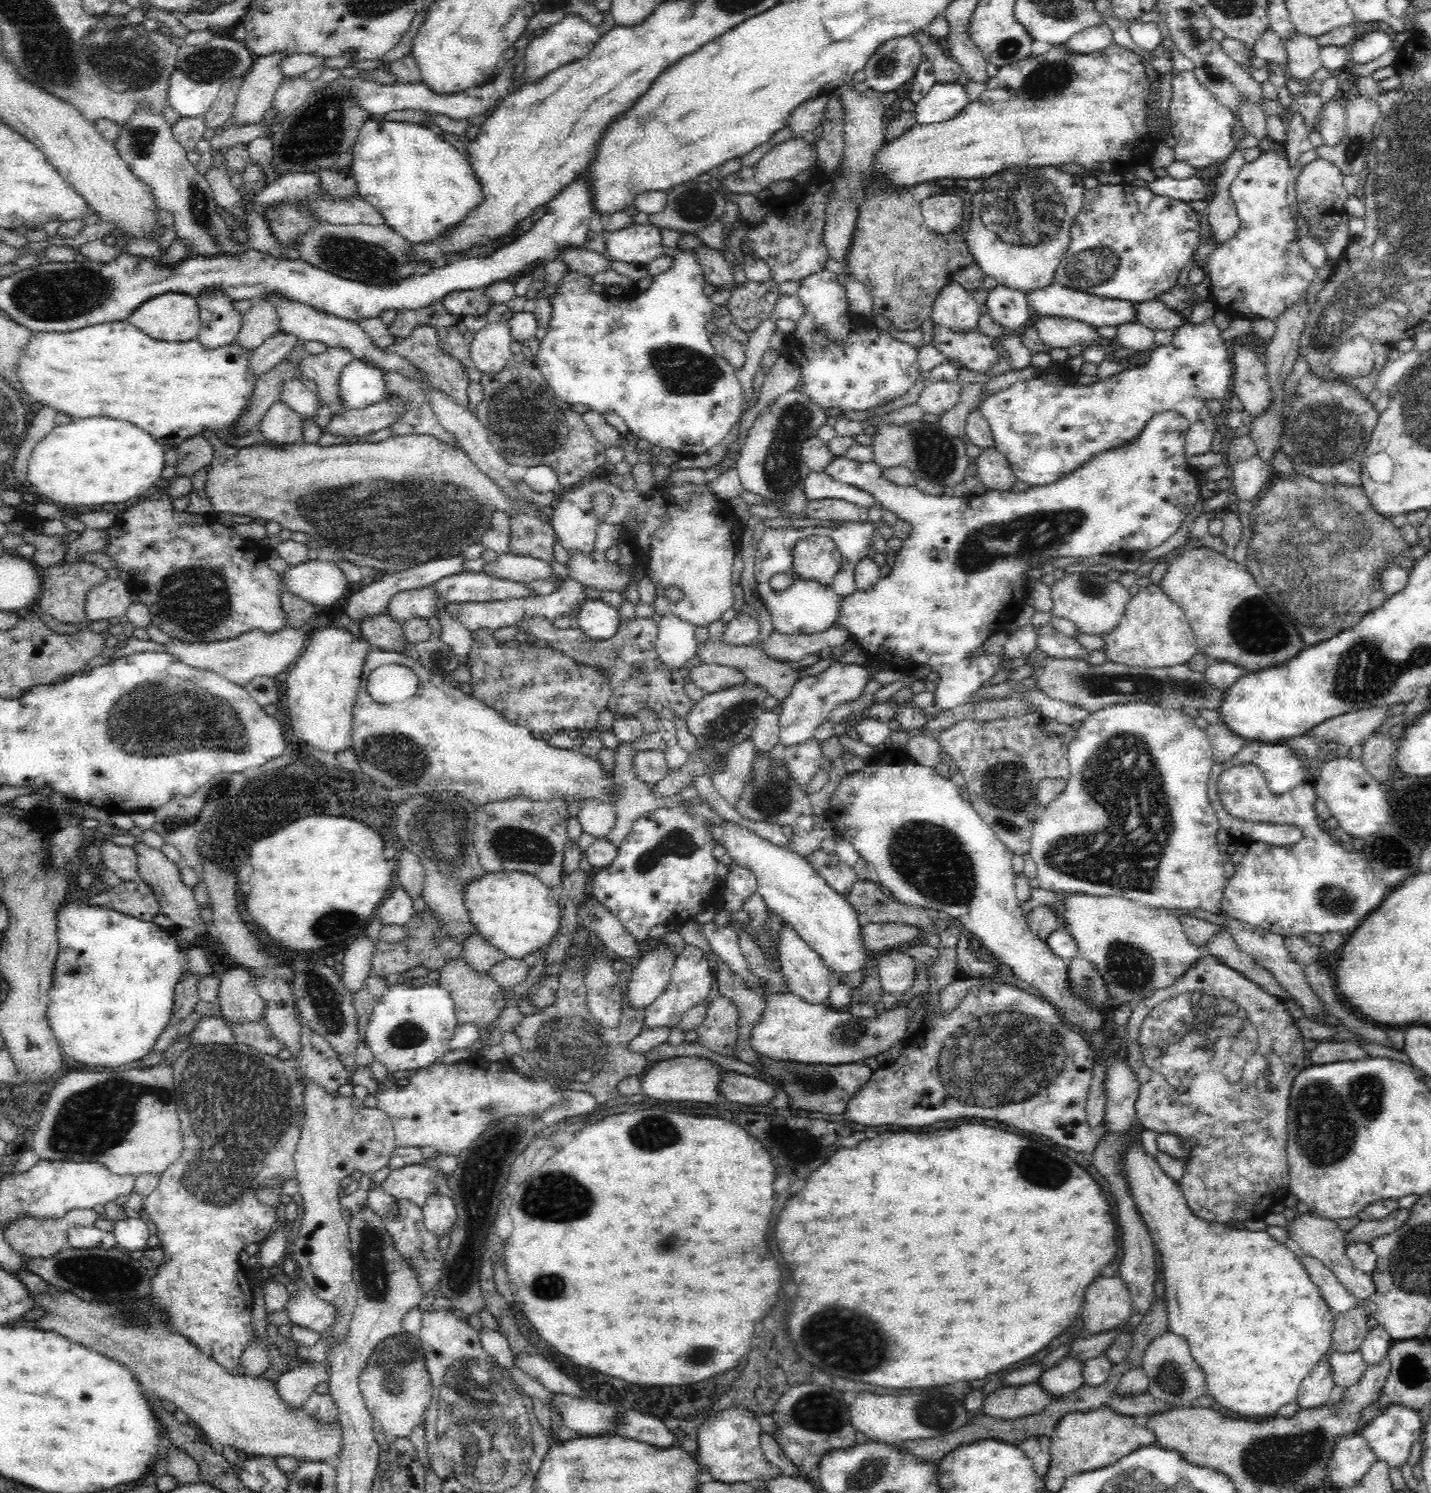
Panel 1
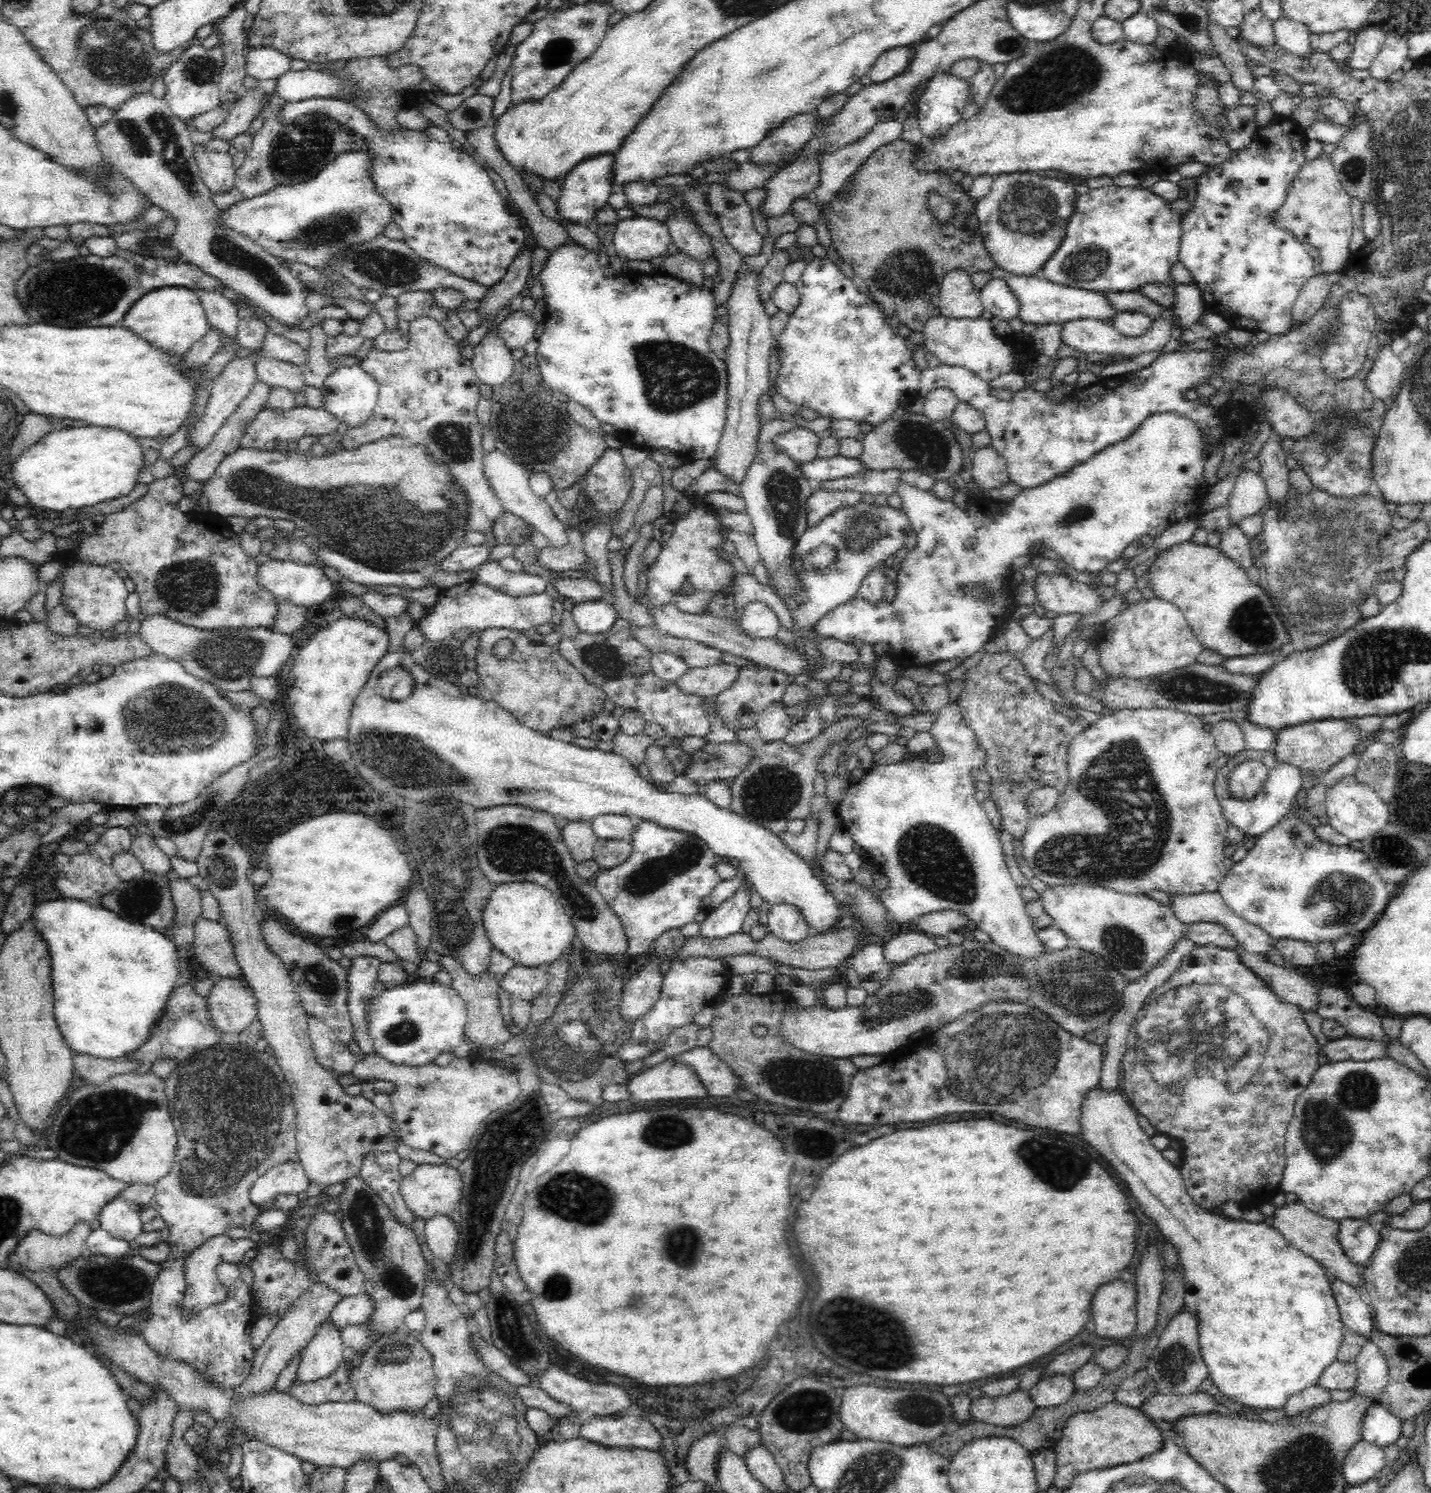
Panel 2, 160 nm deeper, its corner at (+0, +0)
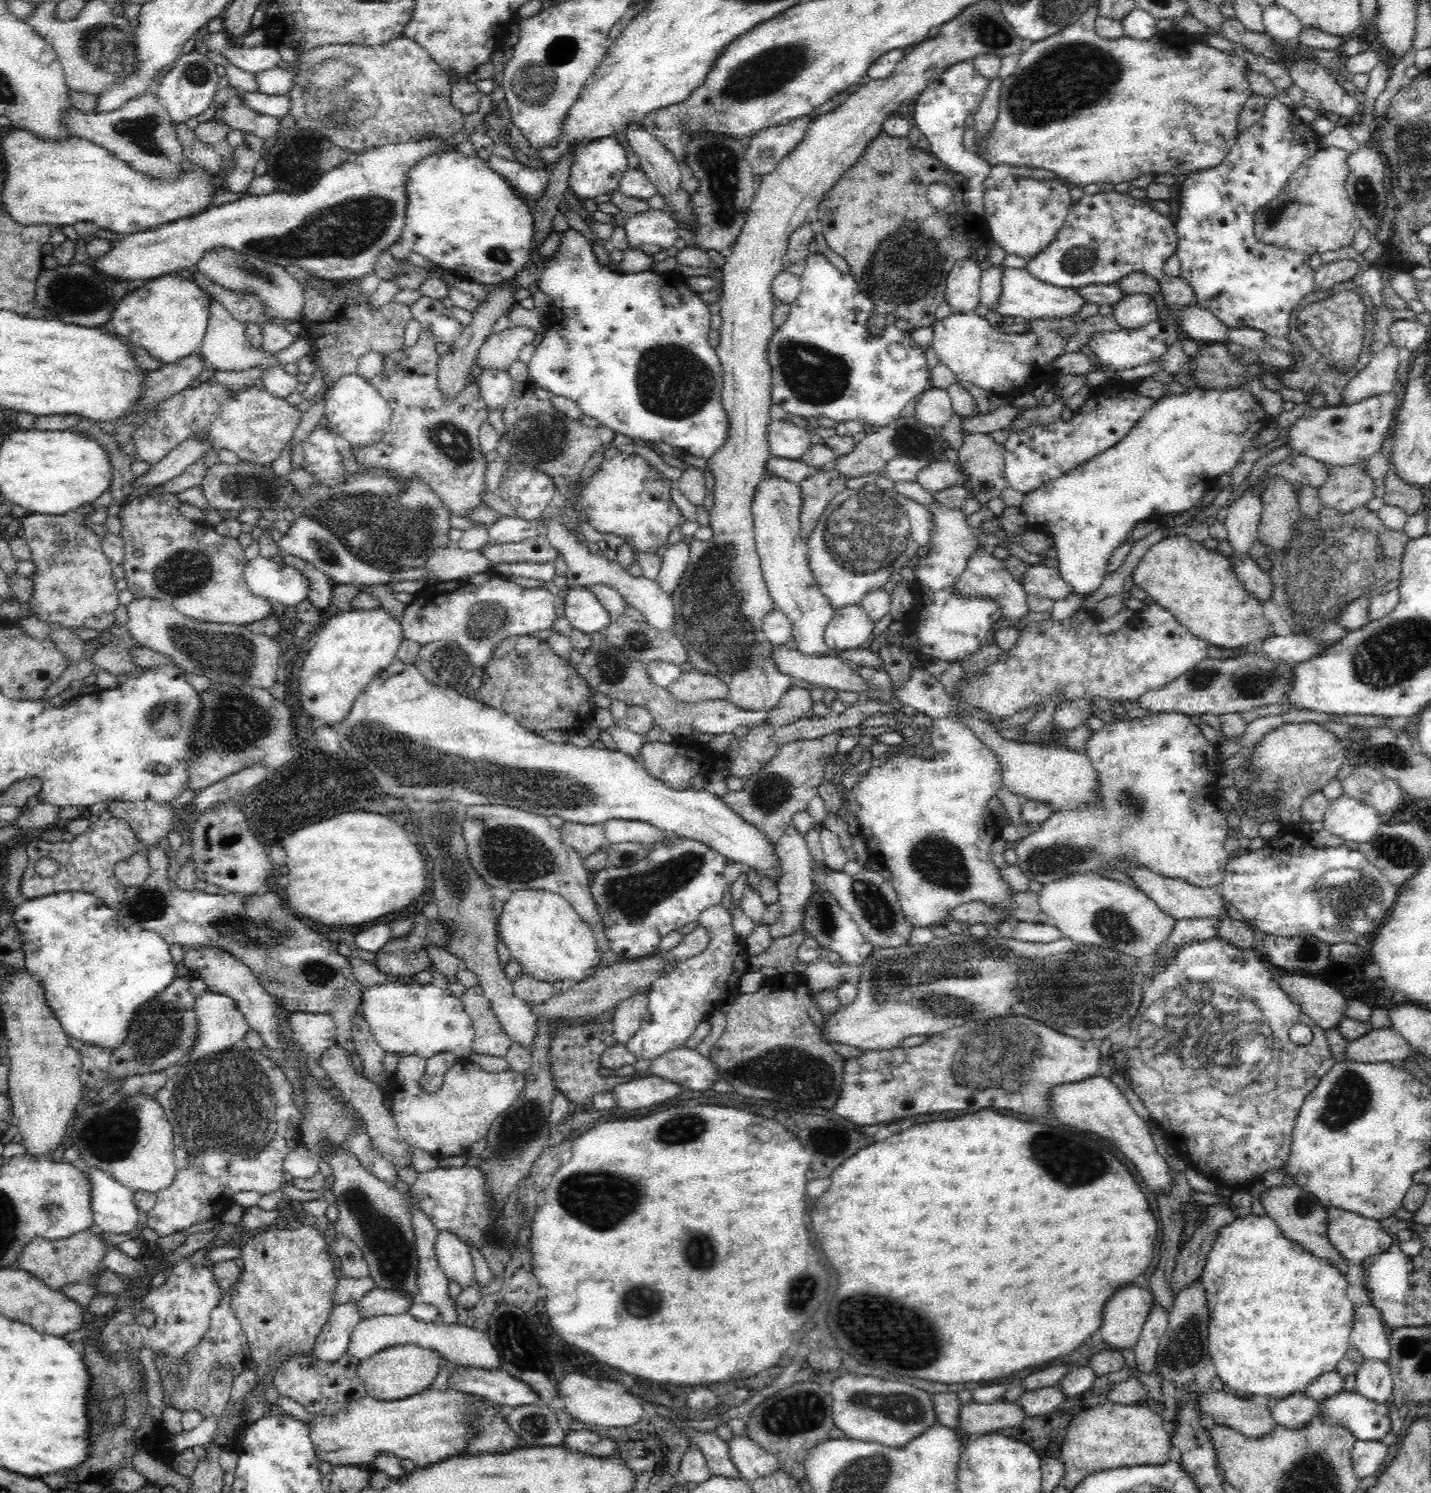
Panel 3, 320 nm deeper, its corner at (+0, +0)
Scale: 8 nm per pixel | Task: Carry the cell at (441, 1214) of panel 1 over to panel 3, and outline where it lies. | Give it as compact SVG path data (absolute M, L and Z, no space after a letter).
M439 1231L435 1247L440 1268L448 1280L456 1282L462 1290L475 1284L472 1257L466 1243L448 1231Z

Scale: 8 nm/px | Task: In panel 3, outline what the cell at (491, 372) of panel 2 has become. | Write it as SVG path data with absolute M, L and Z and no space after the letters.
M486 369L480 374L479 391L483 396L484 405L489 411L498 411L503 414L503 408L511 395L513 380L507 371Z

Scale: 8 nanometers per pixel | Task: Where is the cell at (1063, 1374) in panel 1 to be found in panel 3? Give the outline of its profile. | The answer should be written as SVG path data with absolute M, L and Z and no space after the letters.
M1056 1384L1047 1387L1037 1388L1031 1391L1024 1391L1016 1404L1023 1410L1028 1418L1050 1414L1065 1400L1063 1392Z

